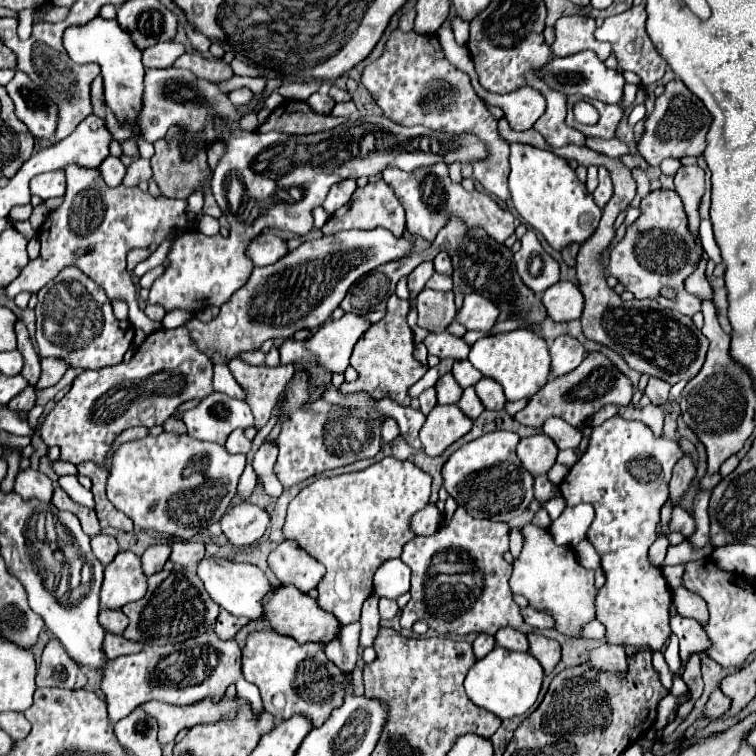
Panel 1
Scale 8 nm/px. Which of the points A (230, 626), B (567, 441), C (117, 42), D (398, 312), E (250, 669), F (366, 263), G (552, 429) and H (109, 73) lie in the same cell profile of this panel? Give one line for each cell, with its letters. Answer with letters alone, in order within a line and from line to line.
A
B G
C H
D
E
F

